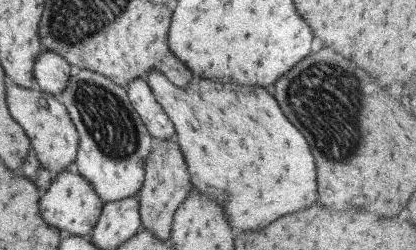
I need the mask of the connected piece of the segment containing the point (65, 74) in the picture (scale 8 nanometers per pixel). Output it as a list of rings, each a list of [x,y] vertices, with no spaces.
[[[54,50],[49,51],[43,51],[39,59],[36,59],[34,81],[38,89],[59,98],[67,87],[72,71],[69,63],[61,55],[57,55]]]

